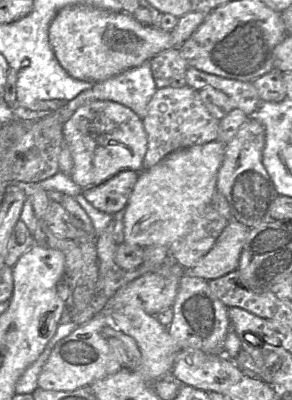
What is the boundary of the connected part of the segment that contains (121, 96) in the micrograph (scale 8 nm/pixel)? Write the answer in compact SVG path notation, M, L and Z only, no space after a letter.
M150 61L128 69L105 81L95 83L89 90L64 103L55 114L65 124L81 106L92 101L113 101L130 108L140 119L147 115L148 104L157 90Z

